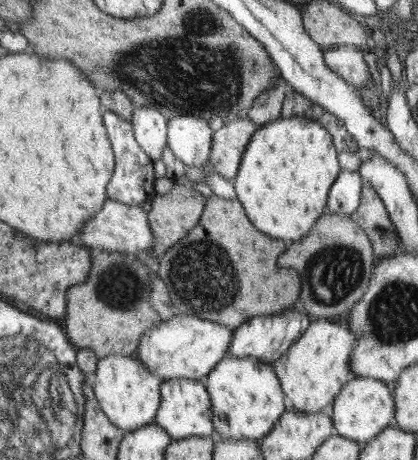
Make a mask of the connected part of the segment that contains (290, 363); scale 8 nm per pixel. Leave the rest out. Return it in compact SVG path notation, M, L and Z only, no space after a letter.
M344 317L313 320L302 338L274 363L290 409L315 415L321 410L329 411L332 408L338 390L345 386L351 376L350 355L354 350L355 339Z

